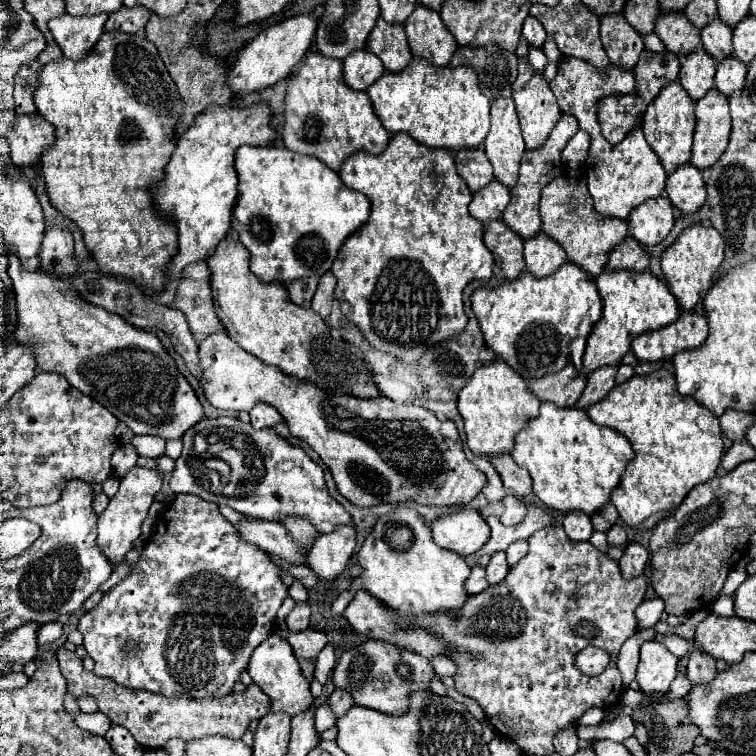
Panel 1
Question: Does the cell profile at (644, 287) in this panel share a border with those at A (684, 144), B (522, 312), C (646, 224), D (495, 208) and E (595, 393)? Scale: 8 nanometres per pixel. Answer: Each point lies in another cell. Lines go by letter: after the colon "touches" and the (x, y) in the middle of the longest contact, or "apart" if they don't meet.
A: apart
B: touches (593, 323)
C: apart
D: apart
E: touches (602, 366)

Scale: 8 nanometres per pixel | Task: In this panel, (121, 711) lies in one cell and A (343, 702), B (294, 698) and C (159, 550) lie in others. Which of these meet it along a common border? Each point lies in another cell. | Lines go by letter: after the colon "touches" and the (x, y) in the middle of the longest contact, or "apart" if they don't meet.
A: apart
B: touches (264, 693)
C: touches (156, 692)

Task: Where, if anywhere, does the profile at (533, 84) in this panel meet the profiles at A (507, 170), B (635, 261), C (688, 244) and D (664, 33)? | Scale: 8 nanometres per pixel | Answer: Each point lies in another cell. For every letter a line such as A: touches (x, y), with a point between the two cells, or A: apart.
A: touches (519, 122)
B: apart
C: apart
D: apart

